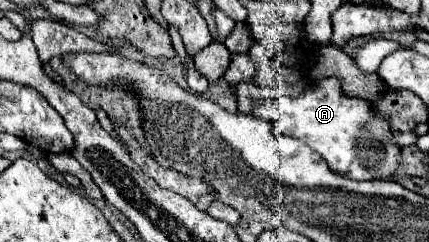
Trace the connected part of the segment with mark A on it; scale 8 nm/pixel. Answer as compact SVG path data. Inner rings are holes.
M330 76L312 82L308 90L296 98L278 96L258 100L252 116L270 122L274 134L298 138L320 152L336 174L354 180L390 180L396 174L396 166L402 162L402 148L390 142L390 124L386 118L378 118L370 106L370 100L346 96L340 80Z

